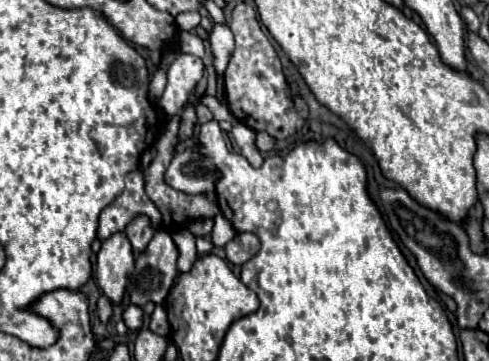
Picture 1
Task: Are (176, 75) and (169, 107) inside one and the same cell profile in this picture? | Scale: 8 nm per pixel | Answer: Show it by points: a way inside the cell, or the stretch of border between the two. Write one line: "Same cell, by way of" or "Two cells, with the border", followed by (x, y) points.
Same cell, by way of (170, 93)

